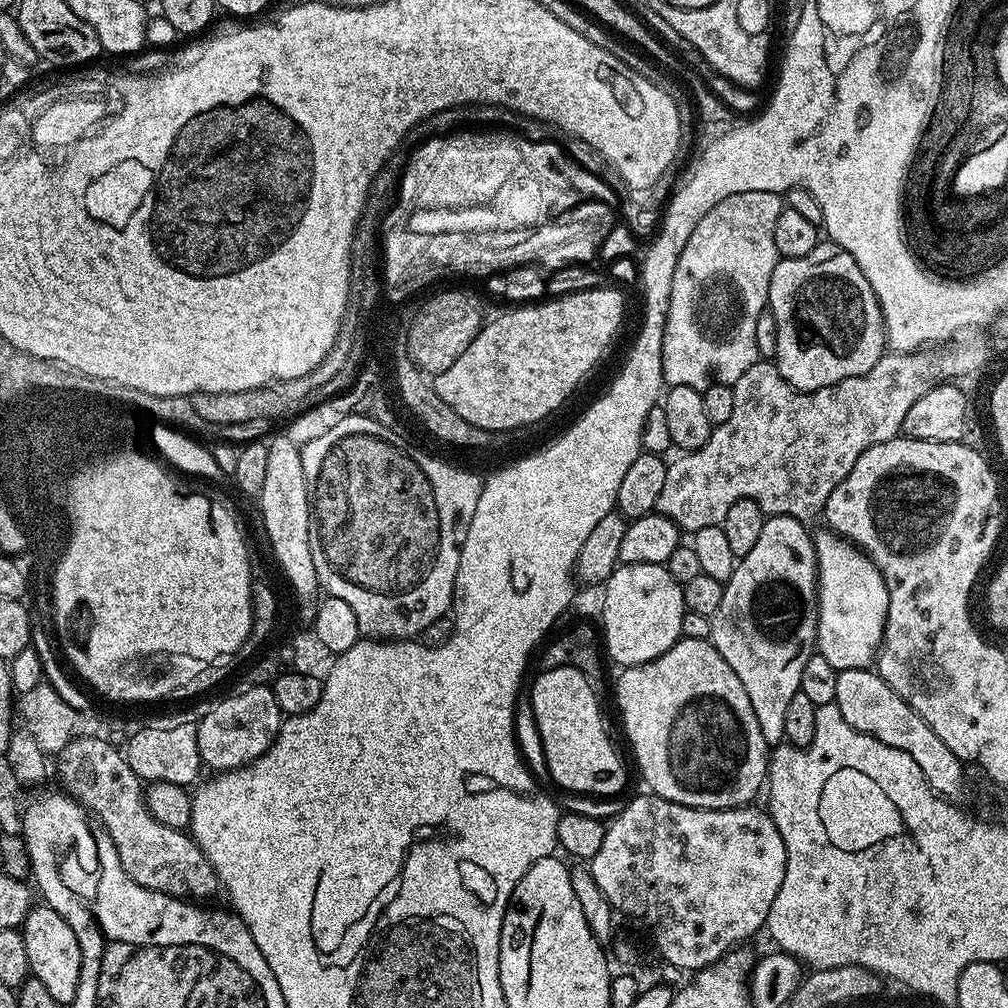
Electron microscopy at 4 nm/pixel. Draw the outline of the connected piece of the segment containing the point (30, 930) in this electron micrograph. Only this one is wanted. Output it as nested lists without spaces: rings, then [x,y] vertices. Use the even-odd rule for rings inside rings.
[[[40,902],[26,914],[22,925],[26,956],[29,958],[31,979],[42,982],[47,992],[54,997],[54,1002],[61,1006],[71,1005],[74,994],[78,990],[78,978],[82,970],[82,950],[78,946],[78,938],[74,938],[74,930],[55,910]]]

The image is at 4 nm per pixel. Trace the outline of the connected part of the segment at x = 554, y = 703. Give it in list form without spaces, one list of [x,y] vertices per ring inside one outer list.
[[[570,666],[552,671],[541,671],[532,684],[532,716],[536,719],[536,732],[540,735],[540,748],[544,751],[544,764],[552,780],[568,792],[585,792],[588,796],[612,796],[624,788],[624,764],[608,737],[604,716],[600,713],[597,689],[583,674]]]

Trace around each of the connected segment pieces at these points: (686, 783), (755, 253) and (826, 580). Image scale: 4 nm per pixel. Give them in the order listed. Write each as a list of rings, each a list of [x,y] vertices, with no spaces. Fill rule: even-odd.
[[[677,640],[666,654],[654,658],[645,664],[629,664],[616,680],[616,704],[620,707],[620,720],[624,723],[624,732],[632,743],[632,752],[636,755],[636,764],[649,784],[651,791],[657,796],[666,798],[675,804],[690,806],[691,808],[743,808],[751,805],[756,795],[761,795],[766,784],[766,777],[770,771],[770,746],[762,738],[762,730],[758,730],[758,718],[754,718],[754,706],[750,706],[750,698],[738,682],[738,674],[726,666],[726,658],[718,654],[718,650],[708,640]]]
[[[754,190],[746,194],[730,194],[730,198],[722,198],[718,206],[714,206],[704,215],[702,220],[694,226],[686,246],[682,246],[682,254],[674,266],[674,282],[670,282],[670,302],[668,303],[668,317],[664,323],[664,337],[662,338],[662,374],[665,385],[690,386],[701,390],[709,388],[711,384],[736,384],[750,366],[754,366],[758,359],[758,342],[754,338],[754,330],[758,330],[758,318],[768,308],[768,291],[770,278],[774,274],[774,266],[781,259],[779,250],[774,246],[774,222],[778,222],[778,214],[782,207],[782,196],[779,192],[763,192]]]
[[[831,530],[816,532],[816,648],[830,666],[842,668],[872,668],[884,640],[884,627],[888,617],[888,587],[874,562],[856,545]]]

